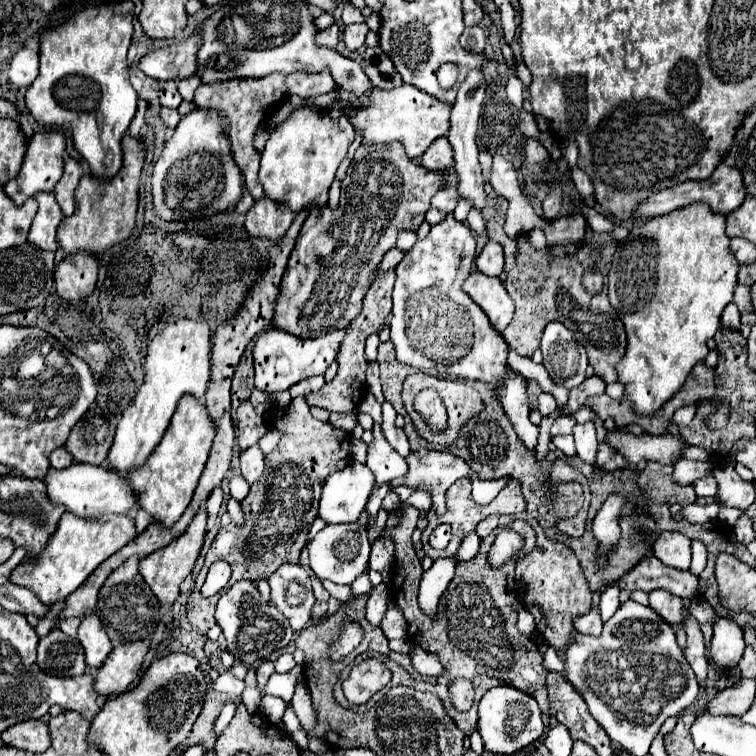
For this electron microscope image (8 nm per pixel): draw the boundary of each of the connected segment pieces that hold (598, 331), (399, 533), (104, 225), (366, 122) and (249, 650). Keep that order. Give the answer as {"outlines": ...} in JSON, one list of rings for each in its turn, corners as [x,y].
{"outlines":[[[[495,216],[487,222],[487,236],[497,240],[505,248],[505,288],[515,302],[515,316],[511,324],[503,330],[503,338],[507,344],[523,358],[531,358],[539,348],[543,330],[549,322],[561,322],[571,332],[579,332],[581,342],[587,348],[589,364],[595,368],[595,374],[603,378],[607,384],[617,382],[615,364],[623,358],[627,336],[619,314],[611,308],[607,298],[607,288],[599,294],[591,296],[579,282],[581,276],[581,242],[567,246],[551,246],[545,250],[535,250],[527,236],[509,238],[503,232],[503,216]]],[[[403,504],[397,516],[391,516],[387,520],[387,528],[383,536],[391,536],[397,544],[395,552],[395,572],[393,572],[393,598],[401,606],[401,612],[407,620],[407,638],[413,646],[421,646],[423,650],[435,654],[439,662],[445,666],[445,672],[439,676],[439,682],[451,682],[453,678],[467,678],[475,680],[477,676],[483,676],[483,686],[475,688],[475,700],[469,712],[453,714],[451,704],[449,716],[455,720],[457,728],[471,736],[477,728],[477,704],[481,696],[499,684],[513,686],[521,692],[527,692],[533,696],[541,708],[543,714],[549,714],[549,700],[547,700],[547,686],[545,676],[547,670],[543,666],[541,654],[537,654],[535,644],[519,634],[517,630],[517,612],[513,610],[511,602],[515,600],[515,558],[508,560],[499,568],[491,568],[487,562],[488,552],[492,546],[499,528],[494,530],[489,537],[481,541],[479,556],[473,560],[463,562],[455,570],[455,578],[451,580],[447,592],[441,598],[439,604],[439,618],[431,620],[427,618],[417,604],[417,592],[421,582],[421,562],[415,554],[411,536],[417,528],[419,510]]],[[[129,132],[121,140],[123,146],[123,166],[121,170],[109,178],[95,178],[91,174],[83,174],[75,188],[75,212],[73,216],[65,216],[57,228],[57,240],[63,246],[65,254],[87,250],[99,254],[111,248],[117,242],[123,242],[131,236],[135,228],[137,200],[139,200],[139,176],[145,164],[145,144],[141,138],[133,138]]],[[[401,84],[393,90],[373,88],[369,100],[369,108],[357,110],[357,116],[349,118],[355,130],[363,132],[363,142],[367,144],[391,144],[397,140],[405,146],[409,158],[419,158],[433,140],[445,136],[449,130],[451,104],[435,100],[433,96],[411,84]]],[[[243,580],[235,582],[219,598],[215,620],[223,630],[225,650],[249,666],[253,666],[261,660],[267,660],[275,650],[285,648],[293,638],[293,632],[289,628],[289,620],[285,620],[285,616],[275,606],[263,604],[259,598],[257,586],[251,582],[243,582]]]]}

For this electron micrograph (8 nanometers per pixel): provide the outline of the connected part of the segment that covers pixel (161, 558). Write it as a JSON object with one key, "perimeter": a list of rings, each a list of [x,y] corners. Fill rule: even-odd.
{"perimeter":[[[199,510],[195,514],[195,518],[191,520],[191,524],[187,526],[187,532],[183,532],[183,536],[179,540],[175,540],[175,544],[169,544],[167,548],[159,548],[159,552],[151,552],[151,556],[141,558],[139,572],[161,604],[173,604],[177,600],[179,586],[195,568],[195,562],[199,558],[199,552],[201,552],[201,546],[205,540],[205,532],[207,532],[205,524],[207,524],[207,512]]]}

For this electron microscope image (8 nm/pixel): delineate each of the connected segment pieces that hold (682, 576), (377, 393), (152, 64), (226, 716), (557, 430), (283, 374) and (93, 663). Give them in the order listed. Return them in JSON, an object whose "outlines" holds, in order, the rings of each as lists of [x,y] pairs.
{"outlines":[[[[655,556],[641,560],[629,574],[623,574],[619,580],[611,582],[619,586],[619,590],[643,590],[651,592],[655,588],[663,588],[679,598],[691,600],[699,590],[699,580],[691,572],[681,572],[659,564]]],[[[370,362],[366,370],[366,382],[369,392],[371,392],[377,401],[382,404],[385,399],[382,391],[382,386],[379,378],[379,365],[375,362]]],[[[195,32],[181,44],[147,52],[139,60],[139,68],[159,82],[185,80],[197,72],[197,52],[201,44],[203,36],[201,32]]],[[[227,703],[222,708],[221,713],[218,719],[215,722],[214,731],[216,733],[216,737],[218,738],[221,732],[226,728],[229,722],[232,720],[236,711],[236,707],[234,707],[234,703]]],[[[559,416],[553,426],[551,426],[551,436],[559,436],[559,434],[571,434],[575,426],[575,418],[573,416]]],[[[281,330],[263,332],[253,346],[255,388],[263,390],[267,394],[273,394],[277,390],[287,390],[305,378],[325,374],[327,366],[337,356],[339,342],[343,340],[343,336],[345,336],[345,330],[329,332],[329,334],[325,334],[321,338],[313,338],[313,340],[301,340],[301,338],[287,334],[287,332],[281,332]]],[[[91,614],[79,626],[79,642],[85,650],[85,662],[89,668],[101,668],[111,652],[111,640],[107,638],[101,620]]]]}

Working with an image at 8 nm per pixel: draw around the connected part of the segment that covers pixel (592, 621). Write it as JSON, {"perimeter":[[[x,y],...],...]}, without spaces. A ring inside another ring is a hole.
{"perimeter":[[[591,610],[583,616],[577,616],[573,620],[573,626],[579,634],[591,634],[591,636],[599,636],[601,630],[603,630],[603,622],[601,622],[601,616],[599,616],[599,610]]]}

